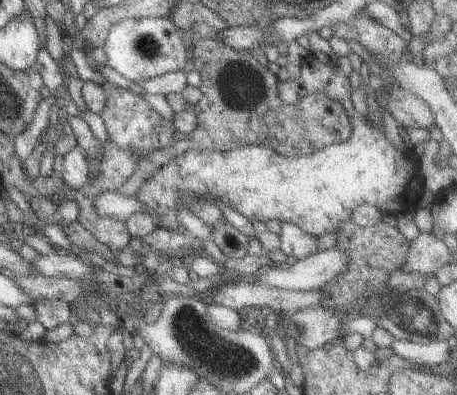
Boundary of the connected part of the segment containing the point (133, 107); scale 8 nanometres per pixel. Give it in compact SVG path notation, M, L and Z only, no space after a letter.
M104 82L102 86L106 95L106 107L100 115L107 129L108 139L112 143L131 149L139 157L147 157L156 150L175 143L173 133L176 129L173 124L155 111L140 95L130 92L125 87L120 88L112 82Z

